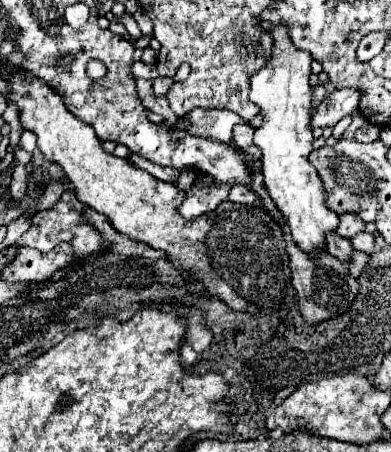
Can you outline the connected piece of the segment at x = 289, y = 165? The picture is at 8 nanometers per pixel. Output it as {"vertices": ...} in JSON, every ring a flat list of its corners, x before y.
{"vertices":[[272,27,274,57,250,77,250,99,266,117,254,135,254,143,262,151,262,175,268,195,284,215,292,231,294,243,308,255,326,249,326,235,338,227,338,215,326,207,326,193,316,169,308,163,312,151,310,103,312,87,308,85,312,55,292,45,284,27]]}

